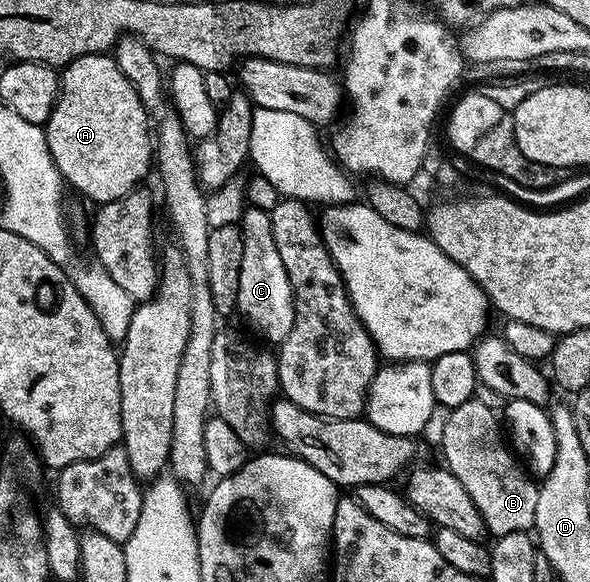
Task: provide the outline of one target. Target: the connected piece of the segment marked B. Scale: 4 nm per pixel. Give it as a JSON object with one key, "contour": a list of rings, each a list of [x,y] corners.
{"contour":[[[472,398],[461,406],[450,409],[441,451],[447,459],[446,469],[465,486],[466,493],[480,511],[492,537],[498,538],[514,532],[530,533],[534,529],[539,484],[532,479],[528,469],[509,447],[500,417],[499,420],[495,417],[495,412],[489,405],[482,404],[479,398]]]}

